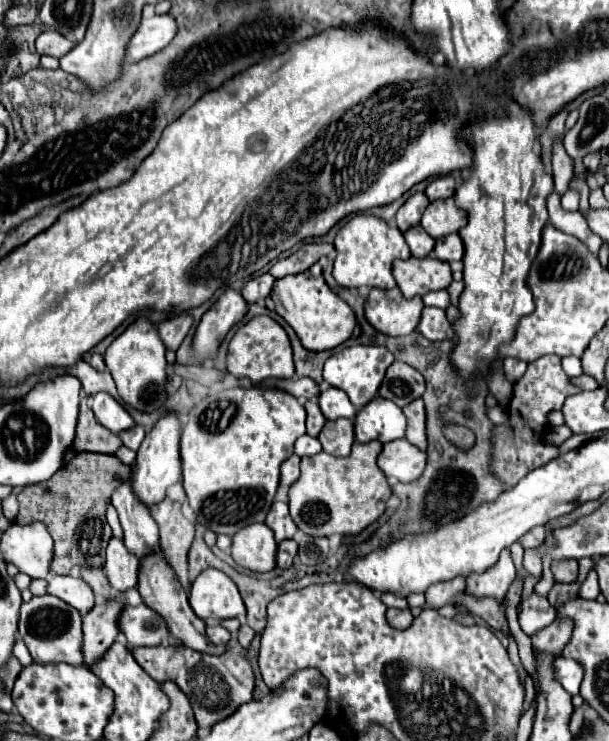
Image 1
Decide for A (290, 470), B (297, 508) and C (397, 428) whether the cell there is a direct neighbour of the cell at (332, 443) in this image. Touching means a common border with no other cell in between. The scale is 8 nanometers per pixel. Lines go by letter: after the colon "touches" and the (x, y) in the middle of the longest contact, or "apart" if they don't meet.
A: apart
B: touches (339, 456)
C: touches (353, 431)

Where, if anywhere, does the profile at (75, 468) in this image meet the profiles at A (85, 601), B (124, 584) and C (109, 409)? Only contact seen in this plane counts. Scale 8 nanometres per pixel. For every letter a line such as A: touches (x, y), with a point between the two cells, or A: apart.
A: touches (62, 574)
B: touches (105, 552)
C: apart

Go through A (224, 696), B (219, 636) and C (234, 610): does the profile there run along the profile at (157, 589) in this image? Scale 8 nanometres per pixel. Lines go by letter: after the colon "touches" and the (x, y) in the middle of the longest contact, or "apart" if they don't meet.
A: touches (204, 652)
B: touches (208, 638)
C: touches (193, 611)

